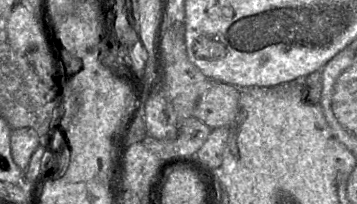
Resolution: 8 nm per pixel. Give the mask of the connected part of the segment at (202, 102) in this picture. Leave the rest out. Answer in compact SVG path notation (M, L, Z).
M211 81L195 108L195 116L211 129L229 127L239 110L241 89L218 81Z

